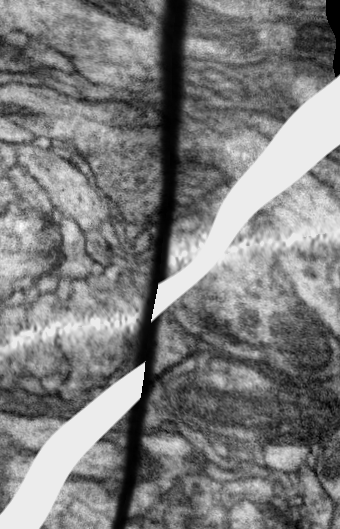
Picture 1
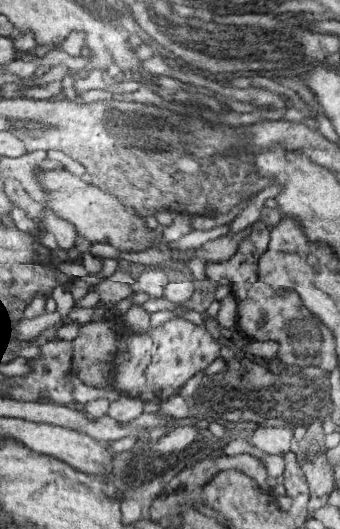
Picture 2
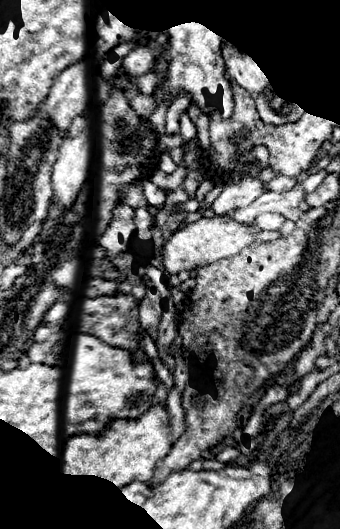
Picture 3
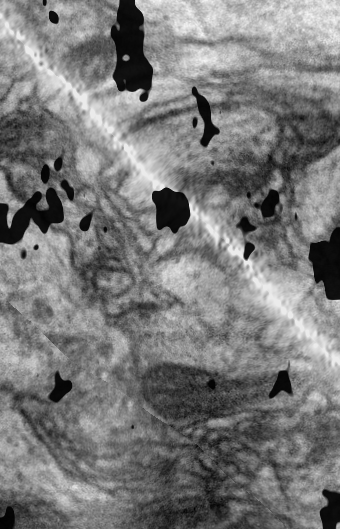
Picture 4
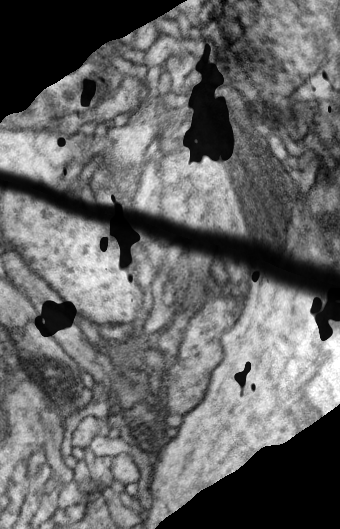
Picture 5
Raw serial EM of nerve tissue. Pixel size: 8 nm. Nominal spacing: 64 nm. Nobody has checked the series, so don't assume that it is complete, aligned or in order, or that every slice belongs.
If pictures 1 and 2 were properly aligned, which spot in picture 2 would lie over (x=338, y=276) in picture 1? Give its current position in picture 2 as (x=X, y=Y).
(x=310, y=269)

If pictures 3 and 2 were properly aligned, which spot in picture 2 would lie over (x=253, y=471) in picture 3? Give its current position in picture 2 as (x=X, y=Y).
(x=305, y=84)

